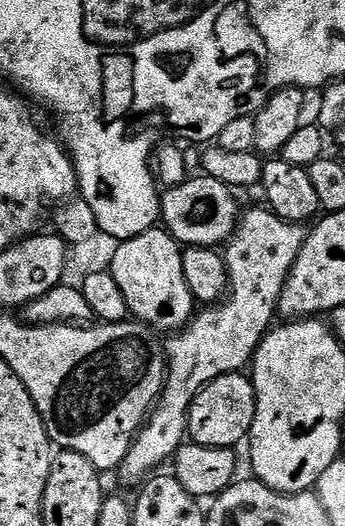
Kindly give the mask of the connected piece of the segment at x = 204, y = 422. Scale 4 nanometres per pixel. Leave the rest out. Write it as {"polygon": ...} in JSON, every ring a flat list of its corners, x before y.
{"polygon":[[246,373,217,376,217,380,213,380,205,388,201,388,201,392,197,392,189,408,187,433,190,441,196,446,209,448,230,450,238,447,238,442,248,441,256,408,255,386]]}

